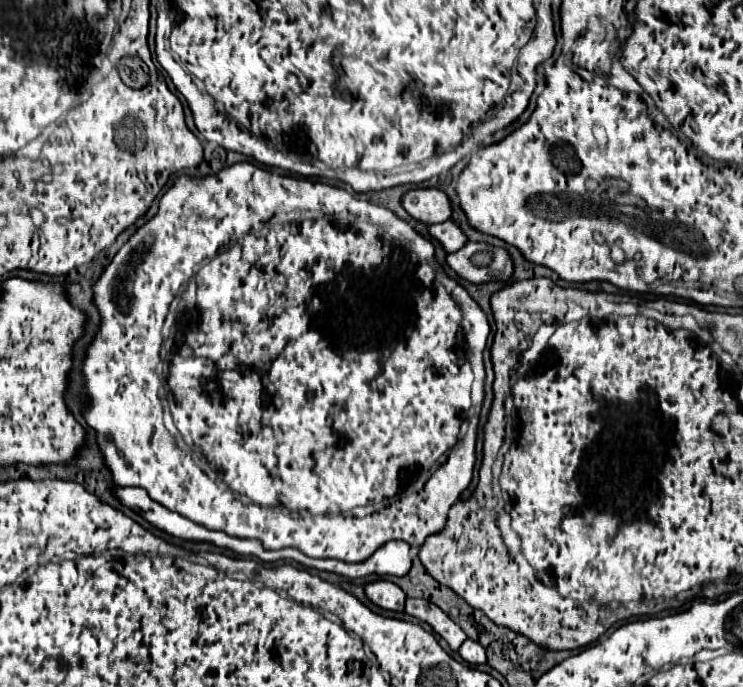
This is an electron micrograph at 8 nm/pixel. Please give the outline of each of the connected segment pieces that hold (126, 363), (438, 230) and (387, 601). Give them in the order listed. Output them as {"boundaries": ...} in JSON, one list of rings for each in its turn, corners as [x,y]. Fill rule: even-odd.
{"boundaries":[[[[248,161],[224,167],[220,173],[208,175],[204,179],[190,179],[184,175],[164,193],[164,197],[160,199],[158,215],[146,221],[142,227],[138,227],[138,231],[116,253],[112,263],[104,269],[102,277],[94,285],[94,303],[100,309],[102,327],[96,341],[88,349],[88,357],[82,368],[85,378],[84,392],[90,397],[90,405],[84,409],[84,417],[88,425],[96,429],[98,445],[118,485],[144,487],[154,501],[168,507],[170,511],[178,511],[180,515],[188,517],[194,523],[224,531],[234,537],[260,539],[268,549],[296,547],[308,557],[334,557],[348,563],[360,563],[368,559],[380,545],[392,539],[402,539],[412,547],[420,547],[428,535],[438,533],[444,527],[448,509],[456,503],[458,495],[472,481],[472,469],[476,463],[474,447],[476,447],[478,411],[481,410],[484,400],[482,349],[486,345],[490,327],[484,311],[462,289],[462,286],[452,287],[452,291],[448,293],[446,289],[440,289],[436,285],[436,273],[430,265],[430,261],[434,261],[432,243],[420,237],[406,221],[396,217],[392,211],[384,207],[376,207],[376,209],[370,207],[376,205],[356,199],[346,189],[338,189],[320,181],[310,181],[304,177],[274,173],[268,169],[260,169]],[[177,295],[180,297],[178,307],[182,315],[178,319],[176,347],[170,361],[169,410],[166,400],[167,391],[164,386],[160,388],[156,367],[160,363],[160,347],[162,347],[160,331],[168,315],[168,307]],[[172,435],[176,437],[182,435],[188,447],[196,447],[198,451],[202,451],[208,465],[220,475],[220,481],[212,481],[190,459],[188,451],[178,447]],[[444,459],[448,463],[448,477],[434,477],[434,473],[444,463]],[[422,473],[430,473],[422,489],[414,493],[404,493],[402,489],[404,479],[408,479],[410,485],[410,481],[418,479]],[[360,505],[374,505],[374,509],[370,515],[364,517],[352,515],[352,509]]],[[[444,221],[444,223],[438,223],[438,225],[430,225],[428,233],[430,233],[430,237],[434,237],[444,247],[446,253],[454,253],[466,243],[464,233],[458,229],[458,225],[454,221]]],[[[372,581],[364,587],[366,591],[366,597],[376,603],[378,607],[382,609],[388,609],[388,611],[404,611],[404,601],[406,601],[406,595],[404,591],[394,585],[392,581]]]]}

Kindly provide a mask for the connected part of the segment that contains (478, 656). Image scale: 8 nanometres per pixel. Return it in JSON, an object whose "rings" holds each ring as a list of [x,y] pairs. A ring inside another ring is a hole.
{"rings":[[[466,639],[466,643],[458,649],[458,653],[460,653],[460,657],[462,657],[464,661],[474,663],[474,665],[478,665],[478,663],[484,663],[484,661],[486,661],[484,647],[482,647],[480,643],[472,641],[472,639]]]}

